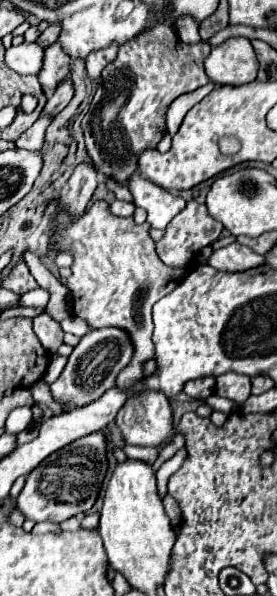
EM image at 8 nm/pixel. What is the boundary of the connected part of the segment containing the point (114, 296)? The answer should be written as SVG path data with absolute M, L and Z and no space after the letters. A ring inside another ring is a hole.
M51 201L47 211L51 211L53 221L59 225L51 239L53 251L65 251L73 255L73 273L69 279L63 279L63 285L73 297L73 313L85 319L91 329L121 327L131 335L135 353L131 363L117 375L115 383L117 387L129 387L143 377L143 361L153 357L151 307L161 299L161 295L169 293L169 281L181 281L183 275L191 271L191 267L171 269L161 263L155 243L149 235L149 225L137 225L133 217L123 219L113 215L107 201L91 203L89 209L83 211L81 219L69 219L65 209L59 209L59 201Z

